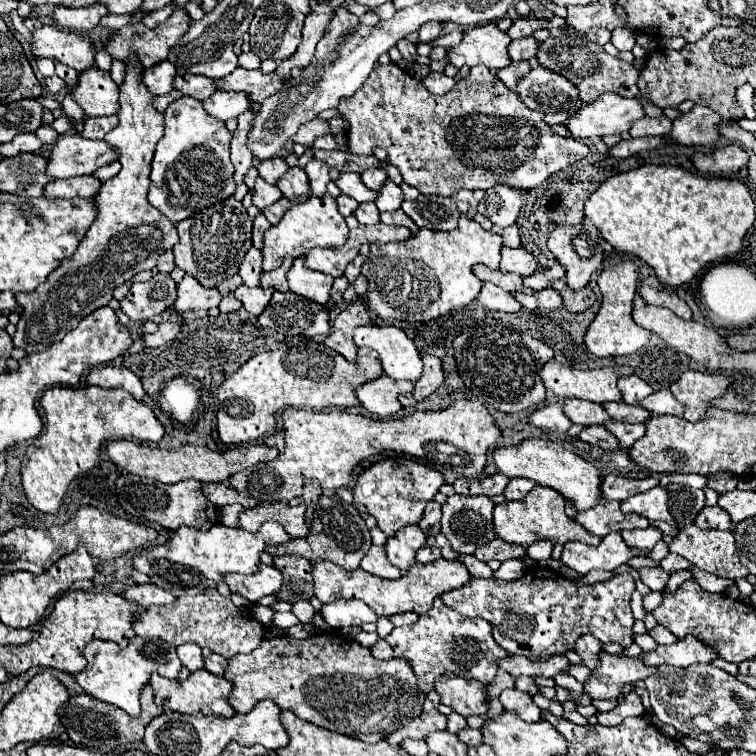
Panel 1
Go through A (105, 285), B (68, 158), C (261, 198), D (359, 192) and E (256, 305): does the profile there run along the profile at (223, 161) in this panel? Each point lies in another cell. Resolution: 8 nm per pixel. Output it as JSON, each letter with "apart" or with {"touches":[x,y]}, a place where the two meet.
{"A":{"touches":[149,176]},"B":"apart","C":"apart","D":"apart","E":"apart"}

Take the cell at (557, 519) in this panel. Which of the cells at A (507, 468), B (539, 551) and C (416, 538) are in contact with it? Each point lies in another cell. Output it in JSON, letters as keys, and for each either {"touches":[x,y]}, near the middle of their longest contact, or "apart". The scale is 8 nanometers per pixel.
{"A":{"touches":[553,489]},"B":{"touches":[541,539]},"C":"apart"}

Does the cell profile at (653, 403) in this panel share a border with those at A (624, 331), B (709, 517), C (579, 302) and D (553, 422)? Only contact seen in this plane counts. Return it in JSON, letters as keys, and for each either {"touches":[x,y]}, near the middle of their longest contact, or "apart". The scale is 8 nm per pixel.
{"A":"apart","B":"apart","C":"apart","D":"apart"}

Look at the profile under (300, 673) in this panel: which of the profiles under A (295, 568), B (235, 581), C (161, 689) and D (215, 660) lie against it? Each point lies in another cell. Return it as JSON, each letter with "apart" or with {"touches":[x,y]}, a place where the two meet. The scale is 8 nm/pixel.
{"A":"apart","B":"apart","C":{"touches":[230,693]},"D":{"touches":[226,667]}}

